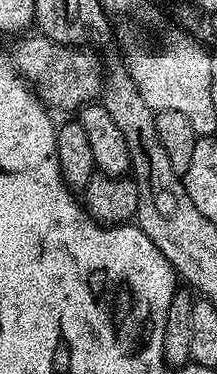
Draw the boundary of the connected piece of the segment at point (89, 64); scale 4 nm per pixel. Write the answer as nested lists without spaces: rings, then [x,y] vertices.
[[[46,37],[27,39],[19,47],[17,66],[28,83],[35,88],[35,94],[47,104],[48,108],[60,107],[63,111],[76,109],[94,103],[103,94],[105,67],[90,50],[81,47],[67,47],[54,43]]]

